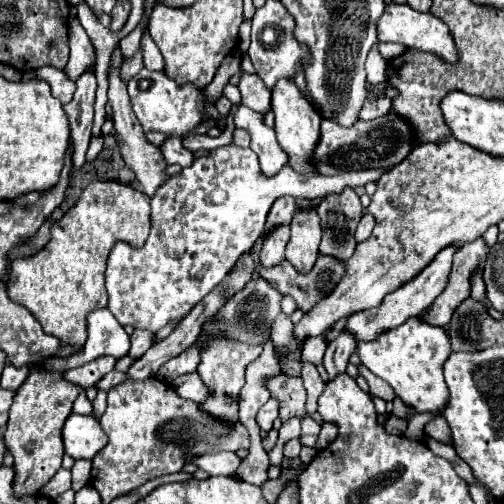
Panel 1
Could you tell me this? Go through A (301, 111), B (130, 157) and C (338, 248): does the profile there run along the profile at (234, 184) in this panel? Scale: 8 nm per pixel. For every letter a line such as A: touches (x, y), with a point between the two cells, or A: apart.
A: touches (300, 171)
B: touches (159, 187)
C: touches (337, 194)

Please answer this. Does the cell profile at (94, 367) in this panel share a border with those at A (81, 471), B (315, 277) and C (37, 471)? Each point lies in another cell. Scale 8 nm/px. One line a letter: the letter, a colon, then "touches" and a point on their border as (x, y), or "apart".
A: apart
B: apart
C: touches (68, 381)

